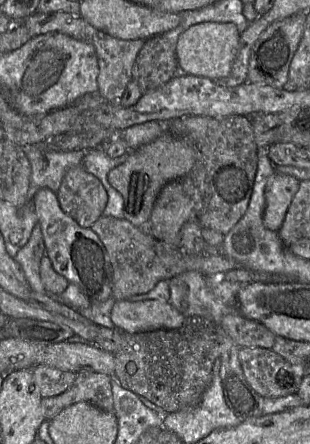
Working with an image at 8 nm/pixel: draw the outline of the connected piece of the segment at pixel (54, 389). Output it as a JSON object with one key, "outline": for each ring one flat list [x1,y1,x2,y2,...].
{"outline":[[39,365,32,369,34,383,42,398,58,396,64,393,74,382,76,373]]}

